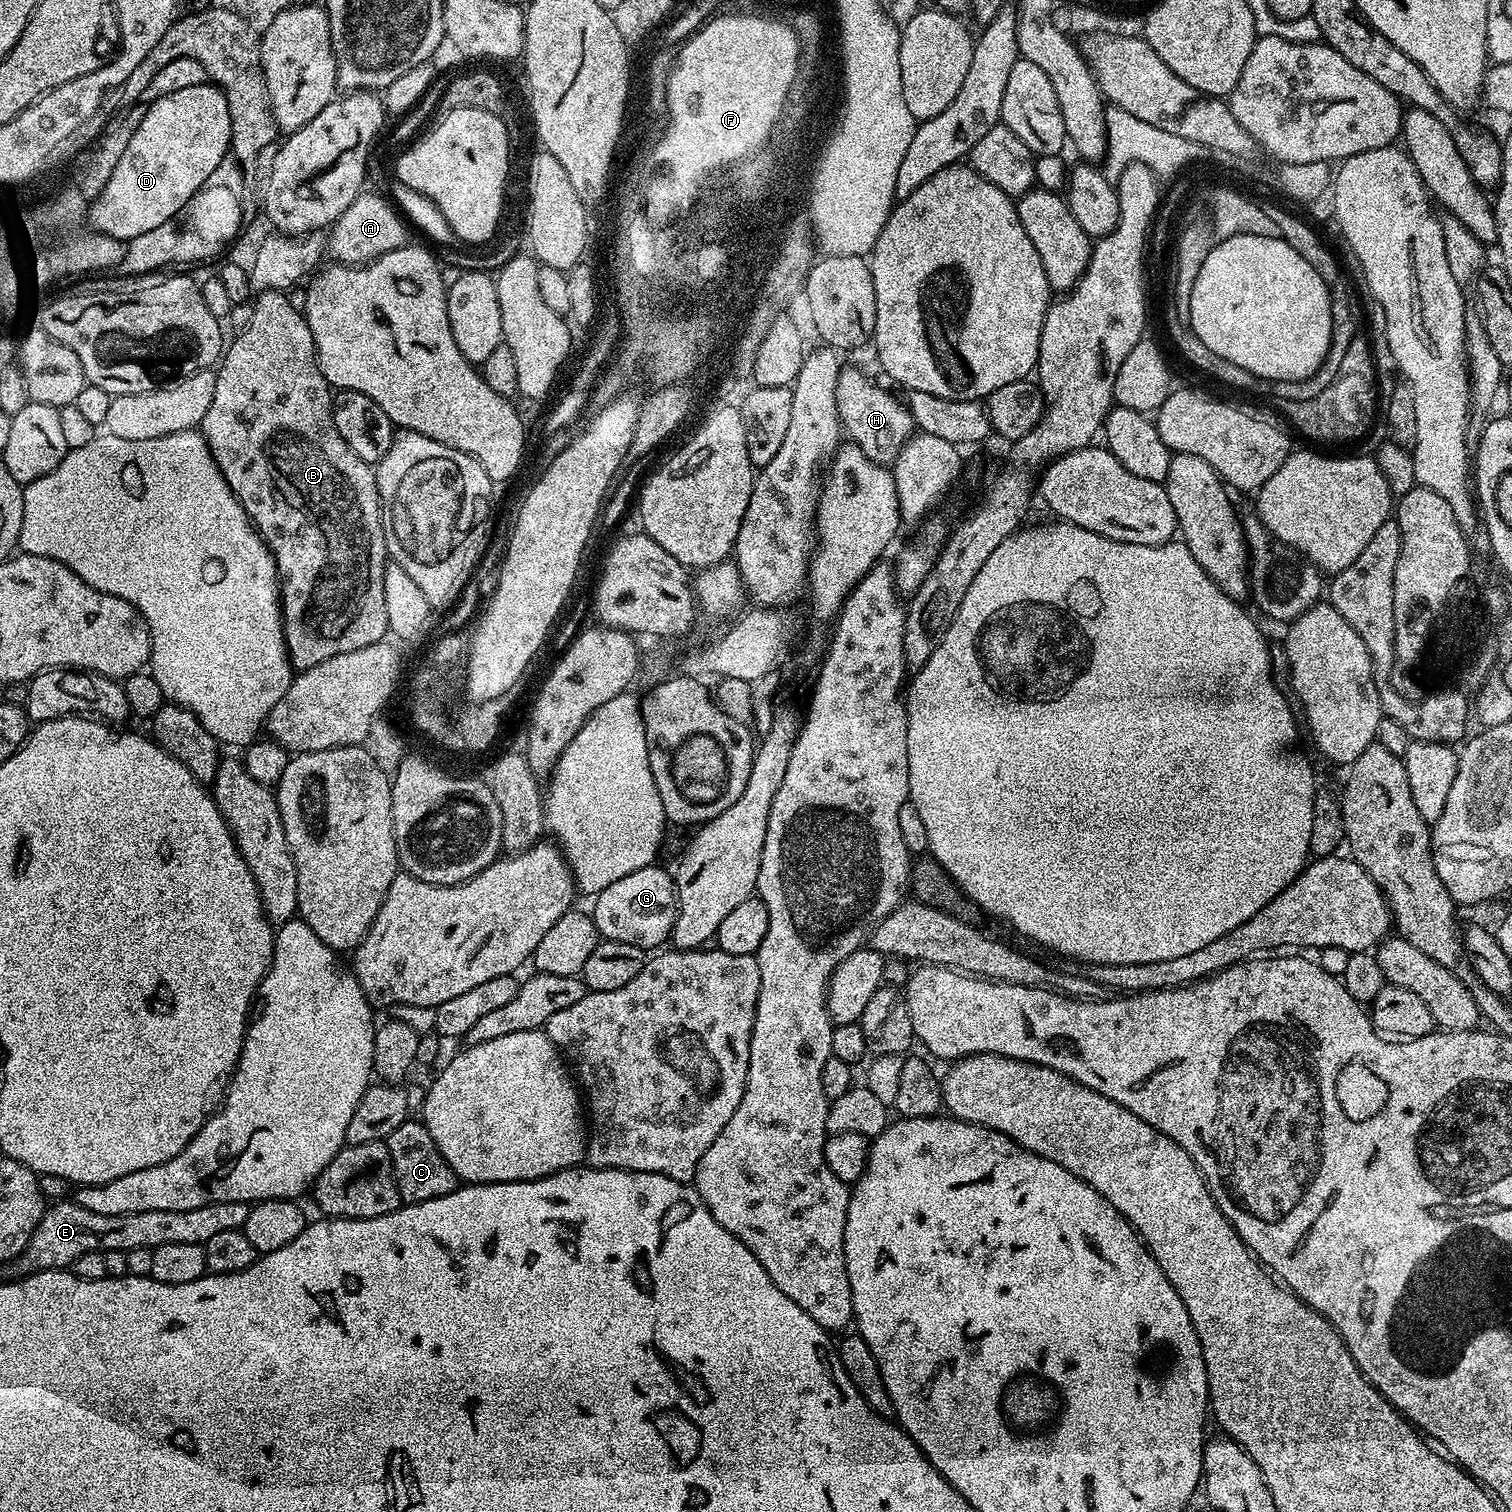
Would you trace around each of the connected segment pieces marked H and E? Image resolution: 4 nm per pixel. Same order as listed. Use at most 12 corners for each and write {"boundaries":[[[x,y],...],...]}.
{"boundaries":[[[841,367],[843,431],[876,464],[914,435],[907,403]],[[56,1202],[21,1273],[64,1270],[83,1252],[205,1244],[241,1230],[245,1202],[94,1214]]]}

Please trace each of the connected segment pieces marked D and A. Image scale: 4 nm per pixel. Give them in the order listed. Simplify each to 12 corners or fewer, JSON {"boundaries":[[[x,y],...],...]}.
{"boundaries":[[[226,98],[149,103],[91,227],[176,218],[231,149]],[[364,192],[326,242],[337,263],[368,263],[408,242],[393,205]]]}

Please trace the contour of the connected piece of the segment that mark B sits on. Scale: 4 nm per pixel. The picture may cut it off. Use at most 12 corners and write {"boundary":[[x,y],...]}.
{"boundary":[[259,293],[199,431],[293,669],[389,635],[376,469]]}

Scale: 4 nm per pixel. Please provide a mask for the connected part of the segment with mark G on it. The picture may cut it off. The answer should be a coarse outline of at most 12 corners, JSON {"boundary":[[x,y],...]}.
{"boundary":[[651,864],[596,893],[603,939],[656,950],[676,882]]}

